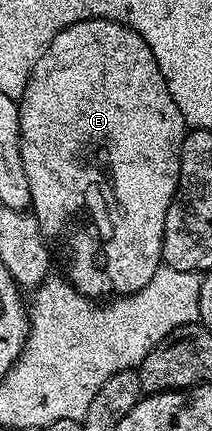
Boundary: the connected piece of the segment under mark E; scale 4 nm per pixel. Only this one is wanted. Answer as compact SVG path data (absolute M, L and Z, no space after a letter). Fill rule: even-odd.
M94 19L80 21L55 35L55 39L45 49L45 53L29 73L29 82L25 94L19 99L21 111L21 154L23 155L23 171L27 171L27 183L31 183L31 212L37 218L41 234L45 240L57 245L65 252L69 260L68 280L85 296L94 299L105 299L110 295L134 293L147 283L151 283L151 275L162 268L161 248L163 247L163 231L167 211L173 202L179 179L181 166L181 148L185 142L187 126L179 107L175 107L175 99L171 99L171 91L155 63L155 55L151 55L151 47L133 29L121 25L117 21Z

